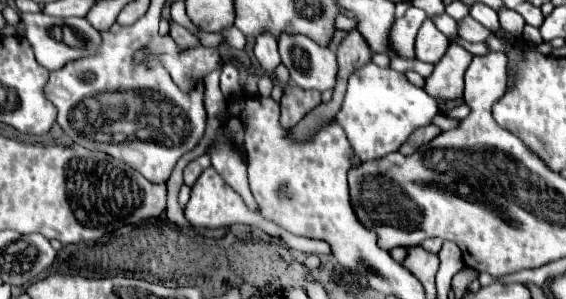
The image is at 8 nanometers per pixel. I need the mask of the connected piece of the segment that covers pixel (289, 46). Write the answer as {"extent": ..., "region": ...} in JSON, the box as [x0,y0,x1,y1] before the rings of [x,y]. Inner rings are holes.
{"extent":[278,34,338,92],"region":[[[282,34],[278,48],[282,64],[290,70],[290,80],[302,90],[326,92],[336,88],[338,60],[330,48],[322,48],[302,34]]]}

